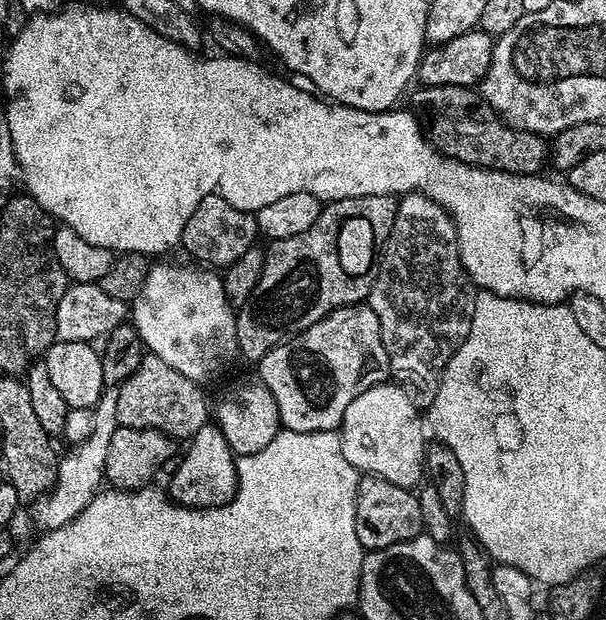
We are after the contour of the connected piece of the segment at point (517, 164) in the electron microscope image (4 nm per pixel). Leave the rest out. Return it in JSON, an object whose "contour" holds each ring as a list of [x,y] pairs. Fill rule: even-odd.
{"contour":[[[439,85],[423,86],[419,90],[414,107],[432,148],[466,164],[492,168],[494,172],[534,176],[544,171],[543,163],[547,164],[549,160],[548,141],[534,132],[507,127],[474,87]]]}

